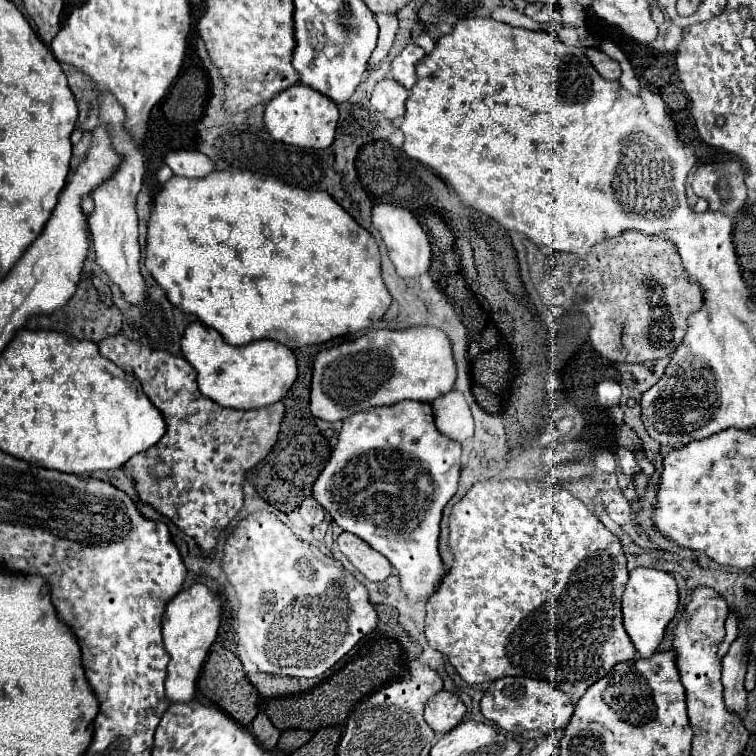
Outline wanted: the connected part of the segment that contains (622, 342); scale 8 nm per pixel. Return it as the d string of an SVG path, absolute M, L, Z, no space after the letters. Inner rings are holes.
M628 230L596 244L586 256L566 252L544 254L540 248L530 250L530 274L542 300L570 312L584 312L590 320L590 342L594 350L612 362L652 362L672 356L676 346L684 340L690 314L704 306L702 290L696 282L688 280L688 272L682 266L680 254L676 254L674 242L662 236L646 236L638 230Z

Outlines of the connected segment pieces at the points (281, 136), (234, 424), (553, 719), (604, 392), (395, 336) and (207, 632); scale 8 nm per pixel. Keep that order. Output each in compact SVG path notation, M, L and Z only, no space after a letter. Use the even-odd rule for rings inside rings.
M298 82L292 88L282 90L278 96L274 96L266 104L264 124L266 124L268 132L280 142L302 146L302 148L322 150L334 142L338 116L340 114L338 114L336 102L332 102L328 96L320 94L318 90L314 92L310 86L304 86L302 82Z
M116 334L112 338L104 338L98 342L100 354L114 364L118 364L124 370L132 370L134 376L140 380L144 394L152 400L152 404L164 414L166 420L166 434L164 438L150 450L130 458L124 464L126 474L130 474L136 482L138 494L144 502L152 504L156 510L160 510L164 516L168 516L178 528L182 528L186 534L190 534L200 548L206 554L212 554L218 534L230 524L230 520L240 512L242 508L242 482L244 482L244 472L254 468L276 444L280 422L284 418L284 404L276 402L268 408L258 408L258 410L236 410L236 408L224 408L216 404L214 400L206 398L196 384L196 370L190 366L188 360L182 356L174 356L168 352L152 350L148 346L142 346L138 342L130 342L124 338L124 334ZM156 464L166 464L170 466L170 474L166 478L158 478L150 472L150 466Z
M506 676L490 684L490 688L486 690L480 702L480 710L488 720L496 722L508 732L520 734L524 738L540 738L556 728L564 728L570 722L570 716L574 712L574 702L570 700L568 694L560 692L558 688L554 688L544 680L534 680L526 676L520 678Z
M604 380L598 386L598 400L604 408L616 406L620 400L620 384L616 380Z
M434 326L406 330L372 328L364 336L322 350L314 360L310 412L326 422L374 408L392 406L402 400L434 402L448 394L456 382L456 362L448 334Z
M194 584L188 590L178 592L168 602L162 618L162 636L166 652L170 654L166 676L166 698L170 702L190 702L194 698L196 679L220 628L220 614L222 614L220 598L202 584Z

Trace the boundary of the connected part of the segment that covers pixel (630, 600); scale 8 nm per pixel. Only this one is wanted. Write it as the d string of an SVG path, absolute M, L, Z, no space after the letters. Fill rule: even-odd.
M636 568L630 572L630 580L622 596L624 630L642 658L648 658L656 652L658 644L662 642L664 630L676 616L676 612L678 612L678 588L672 574L656 568Z

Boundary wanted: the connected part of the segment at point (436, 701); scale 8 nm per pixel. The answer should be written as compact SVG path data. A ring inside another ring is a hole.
M440 690L438 694L434 694L424 708L424 718L430 724L430 728L442 734L458 726L464 720L464 716L466 716L466 706L456 694L448 690Z

